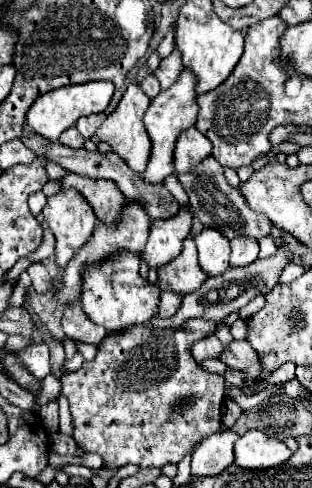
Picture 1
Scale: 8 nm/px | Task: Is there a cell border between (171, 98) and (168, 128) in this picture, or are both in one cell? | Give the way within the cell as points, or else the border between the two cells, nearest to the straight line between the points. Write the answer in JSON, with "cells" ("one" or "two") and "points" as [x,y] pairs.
{"cells":"one","points":[[168,113]]}

